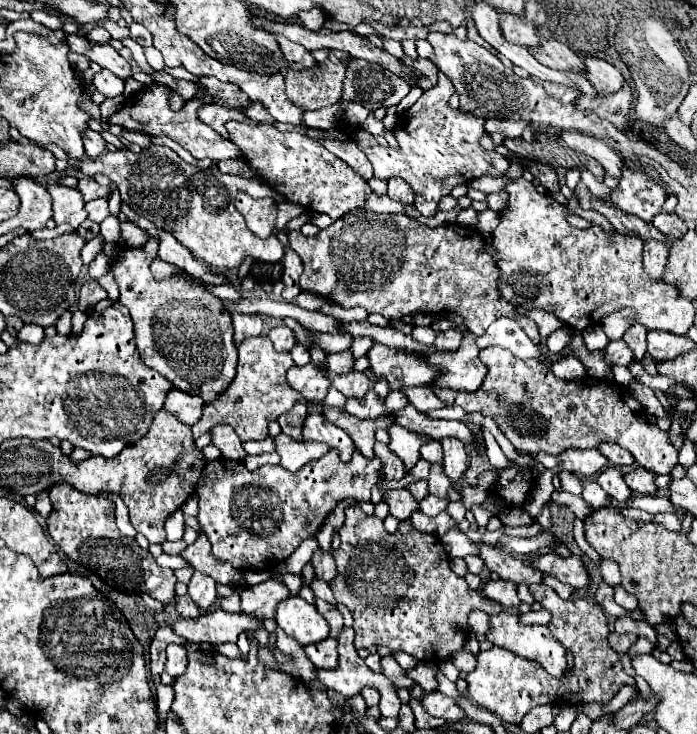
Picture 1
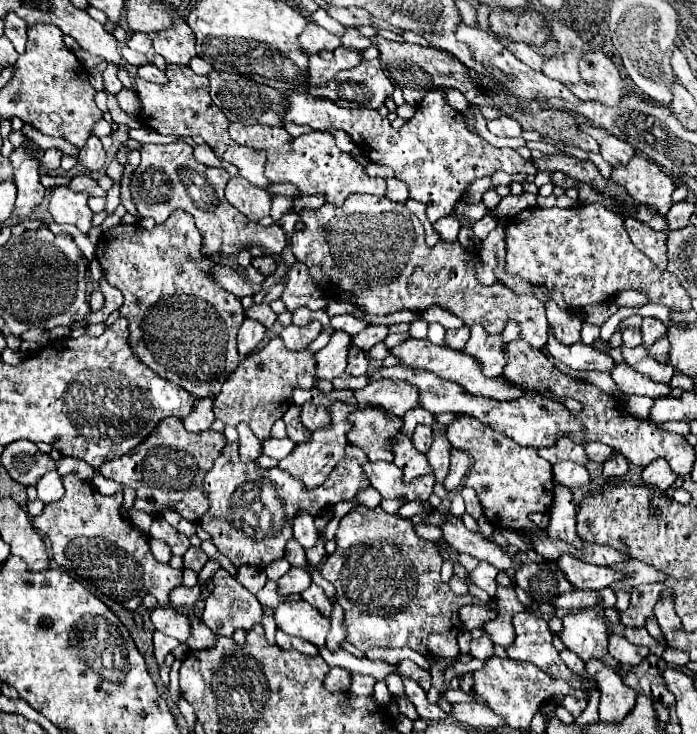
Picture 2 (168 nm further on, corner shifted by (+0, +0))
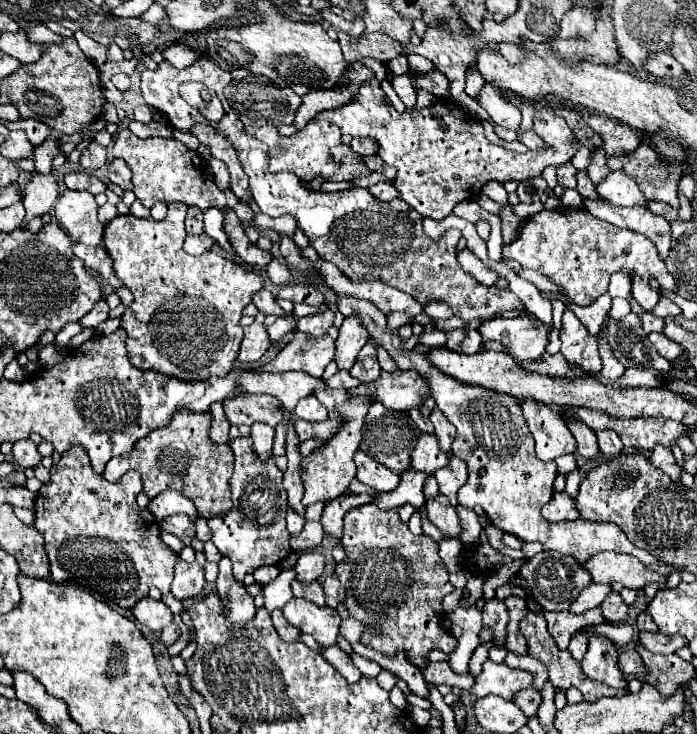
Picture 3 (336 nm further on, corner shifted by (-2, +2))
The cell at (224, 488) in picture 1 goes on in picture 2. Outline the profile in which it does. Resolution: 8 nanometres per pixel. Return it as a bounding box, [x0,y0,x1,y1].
[199,442,369,568]

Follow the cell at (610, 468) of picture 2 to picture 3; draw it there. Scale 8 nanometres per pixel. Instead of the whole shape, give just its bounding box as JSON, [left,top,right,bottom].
[597,430,623,458]

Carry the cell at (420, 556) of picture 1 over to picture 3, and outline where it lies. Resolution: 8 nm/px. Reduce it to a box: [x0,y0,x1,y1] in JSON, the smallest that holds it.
[335,504,457,668]

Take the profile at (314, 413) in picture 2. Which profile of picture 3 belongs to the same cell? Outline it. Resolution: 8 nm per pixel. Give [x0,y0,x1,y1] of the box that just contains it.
[295,396,327,422]

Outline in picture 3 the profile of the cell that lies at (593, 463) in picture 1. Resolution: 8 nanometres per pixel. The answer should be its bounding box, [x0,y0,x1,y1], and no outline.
[521,400,577,460]

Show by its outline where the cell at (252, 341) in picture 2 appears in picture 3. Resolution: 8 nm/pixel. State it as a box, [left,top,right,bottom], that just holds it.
[239,322,271,362]

